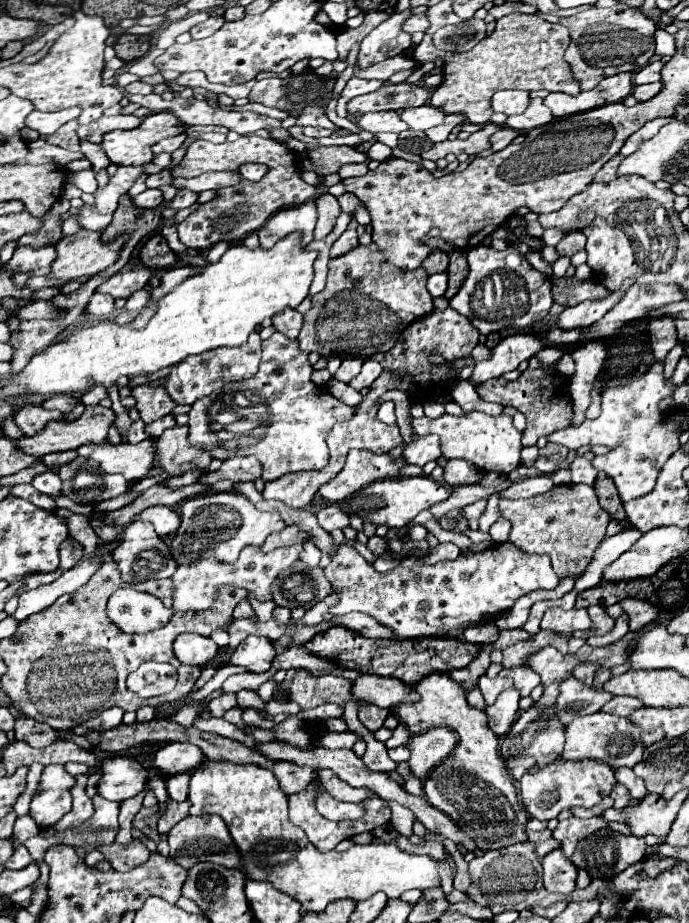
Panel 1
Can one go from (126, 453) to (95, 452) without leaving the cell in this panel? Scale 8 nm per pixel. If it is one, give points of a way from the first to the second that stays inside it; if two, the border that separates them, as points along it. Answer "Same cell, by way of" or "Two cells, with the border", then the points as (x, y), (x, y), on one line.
Same cell, by way of (110, 454)

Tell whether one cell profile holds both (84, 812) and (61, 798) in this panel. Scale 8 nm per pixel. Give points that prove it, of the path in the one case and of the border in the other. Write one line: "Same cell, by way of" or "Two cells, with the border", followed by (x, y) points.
Two cells, with the border (53, 827), (65, 814), (72, 810), (71, 788), (75, 785), (75, 777)

